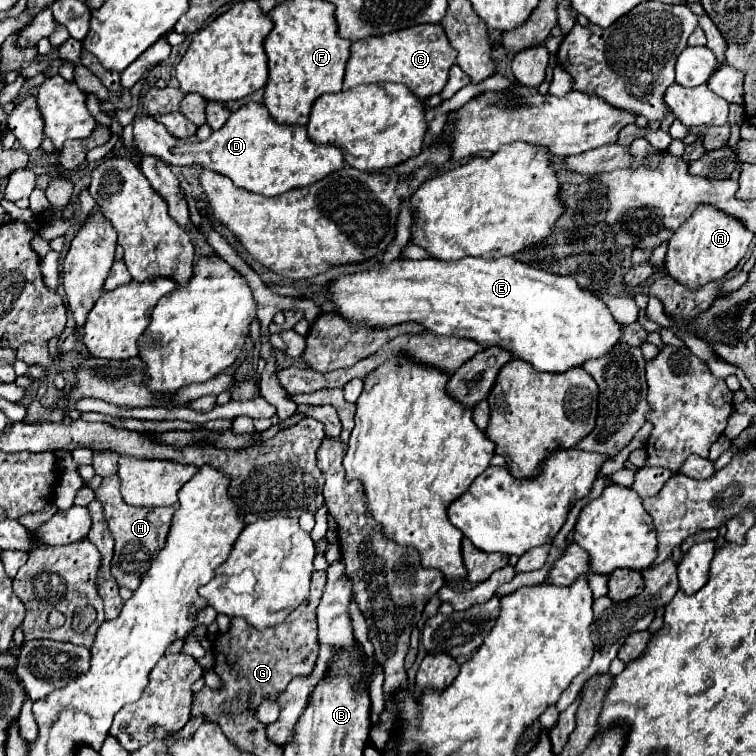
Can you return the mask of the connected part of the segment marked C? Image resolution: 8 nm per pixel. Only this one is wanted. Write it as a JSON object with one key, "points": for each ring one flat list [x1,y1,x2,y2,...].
{"points":[[414,25,388,33,382,37,360,39,350,47,350,59,346,63,344,89,358,87,362,83,404,83,420,101,436,95,444,89,448,71,456,63,456,49,450,45,442,25]]}

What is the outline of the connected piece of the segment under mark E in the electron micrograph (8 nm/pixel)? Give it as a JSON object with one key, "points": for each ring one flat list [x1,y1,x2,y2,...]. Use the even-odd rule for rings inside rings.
{"points":[[464,257,460,261,438,261,438,259,422,259,422,261,412,261,412,259,396,259,392,261,392,265,388,267,382,267,382,263,374,265,374,269,368,269,368,271,362,271,362,273,356,273,356,275,346,275,346,277,340,277,338,281,334,281,330,285,330,299,338,305,338,313,342,317,346,317,348,321,352,323,366,323,366,325,380,325,380,327,390,327,390,325,398,325,398,323,404,323,404,321,416,321,420,323,422,327,434,331,436,335,456,335,456,337,468,337,468,339,474,339,486,347,504,347,508,351,512,351,514,357,518,359,524,359,528,363,532,363,532,367,536,371,546,371,546,373,566,373,568,369,574,369,574,367,582,367,586,361,590,359,598,359,602,355,606,355,616,343,620,343,622,339,622,325,612,317,610,309,604,305,602,299,598,299,594,293,590,293,588,289,580,289,578,283,572,279,572,277,560,277,560,275,552,275,552,273,546,273,542,269,536,269,536,267,530,267,526,263,520,263,516,261,514,257,500,257,500,259,478,259,478,257]]}

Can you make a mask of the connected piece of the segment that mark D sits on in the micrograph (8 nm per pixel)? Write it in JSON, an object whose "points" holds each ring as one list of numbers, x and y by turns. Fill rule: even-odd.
{"points":[[246,103,234,111,228,123,214,131,206,141,190,143,172,137,164,125,152,117,134,119,134,143,142,155,156,155,168,165,178,167,202,167,224,177,230,177,236,187,266,197,282,195,290,189,308,187,326,175,344,167,344,157,332,147,312,145,306,135,306,127,300,125,278,125,270,119,270,113,260,103]]}

